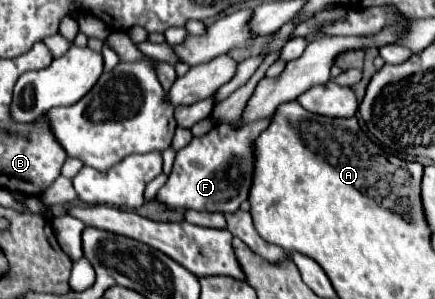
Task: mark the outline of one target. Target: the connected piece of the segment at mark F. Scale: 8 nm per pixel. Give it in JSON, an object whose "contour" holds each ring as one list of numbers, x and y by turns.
{"contour":[[256,121,240,129,230,129,226,123,216,125,208,135,194,137,182,151,176,153,172,173,158,191,156,201,166,209,194,209,234,213,248,199,252,183,252,143,268,127,270,121]]}

